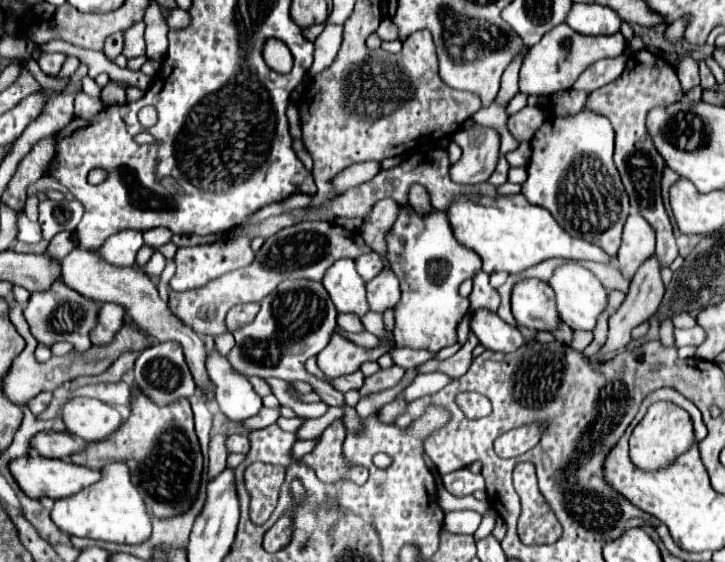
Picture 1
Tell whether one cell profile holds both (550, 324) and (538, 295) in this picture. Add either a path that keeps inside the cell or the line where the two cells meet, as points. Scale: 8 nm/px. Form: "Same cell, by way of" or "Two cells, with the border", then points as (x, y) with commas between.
Same cell, by way of (539, 310)

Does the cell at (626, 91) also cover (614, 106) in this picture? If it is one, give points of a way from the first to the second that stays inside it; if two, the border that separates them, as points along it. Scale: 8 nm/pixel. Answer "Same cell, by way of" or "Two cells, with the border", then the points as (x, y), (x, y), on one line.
Same cell, by way of (616, 95)

